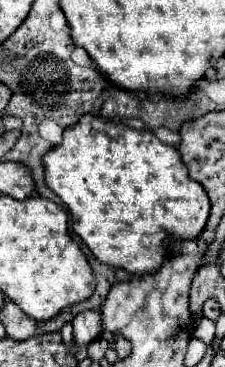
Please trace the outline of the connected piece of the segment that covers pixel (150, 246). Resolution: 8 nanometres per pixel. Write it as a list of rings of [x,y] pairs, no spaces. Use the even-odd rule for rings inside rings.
[[[83,115],[63,131],[63,141],[43,155],[45,183],[61,197],[71,211],[73,231],[91,253],[105,265],[127,269],[133,275],[147,275],[159,269],[167,257],[167,239],[191,239],[201,233],[209,217],[209,197],[197,181],[189,179],[179,151],[155,137],[149,129],[131,129],[105,117]]]

